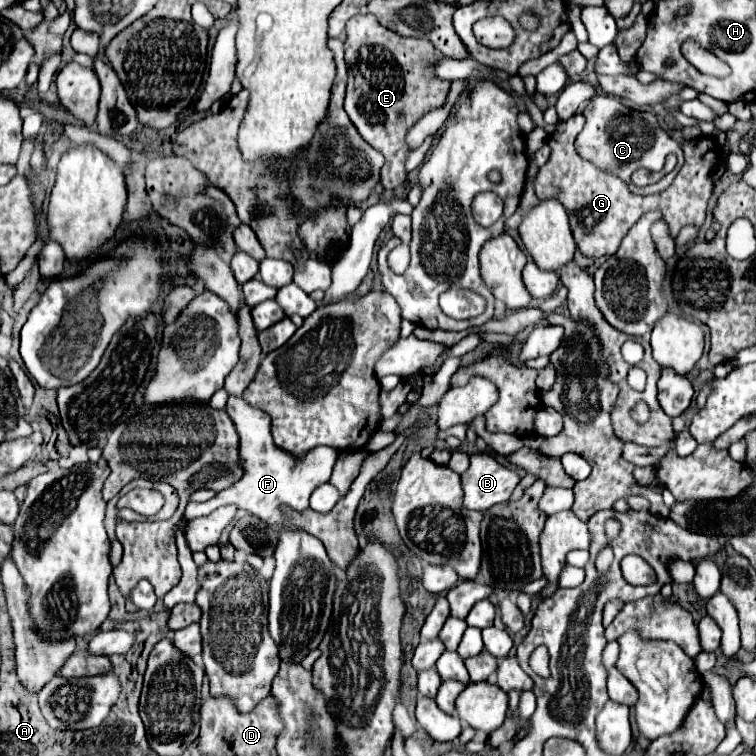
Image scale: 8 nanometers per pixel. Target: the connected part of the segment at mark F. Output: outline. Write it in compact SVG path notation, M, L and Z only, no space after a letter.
M232 395L228 398L226 412L234 420L238 436L240 436L240 460L242 460L242 466L244 466L244 476L234 486L218 492L208 502L190 502L186 506L184 518L192 520L192 518L208 516L218 506L236 504L238 508L248 510L250 514L258 516L262 522L266 522L268 526L272 526L276 530L286 530L286 532L302 530L300 526L296 526L282 512L282 506L288 506L288 508L292 508L298 514L304 512L308 508L310 494L320 484L326 484L330 480L334 462L338 458L338 450L330 450L326 446L320 446L318 450L310 450L310 454L302 462L298 462L298 460L290 458L290 454L286 454L284 450L278 450L274 446L272 434L270 434L270 416L268 414L264 414L260 409L251 407L241 397Z

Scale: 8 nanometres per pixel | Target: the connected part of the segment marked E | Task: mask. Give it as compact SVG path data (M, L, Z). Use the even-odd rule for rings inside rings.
M358 14L348 20L346 24L346 42L344 42L344 60L348 64L348 86L346 86L346 100L344 100L344 110L360 136L380 150L386 156L386 166L382 170L382 186L386 190L398 188L406 180L406 170L404 170L404 158L408 152L408 146L404 142L406 130L428 110L442 106L446 100L450 84L446 82L430 82L422 74L422 58L424 54L436 54L436 48L432 42L422 40L422 38L404 38L400 34L394 34L392 30L386 30L378 24L378 20L370 14Z

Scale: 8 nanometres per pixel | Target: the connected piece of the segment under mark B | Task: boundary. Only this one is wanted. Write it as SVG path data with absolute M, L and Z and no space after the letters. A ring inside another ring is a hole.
M482 452L470 456L470 468L462 474L464 506L468 510L488 510L510 498L520 484L520 476L496 462L494 456Z

